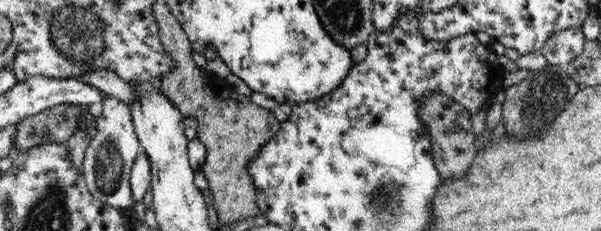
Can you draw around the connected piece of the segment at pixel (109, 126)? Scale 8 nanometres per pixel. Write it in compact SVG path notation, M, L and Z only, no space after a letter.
M106 95L102 107L103 114L98 118L95 133L89 139L81 172L86 187L95 199L116 208L126 209L135 202L130 185L130 171L142 149L132 123L130 105Z

